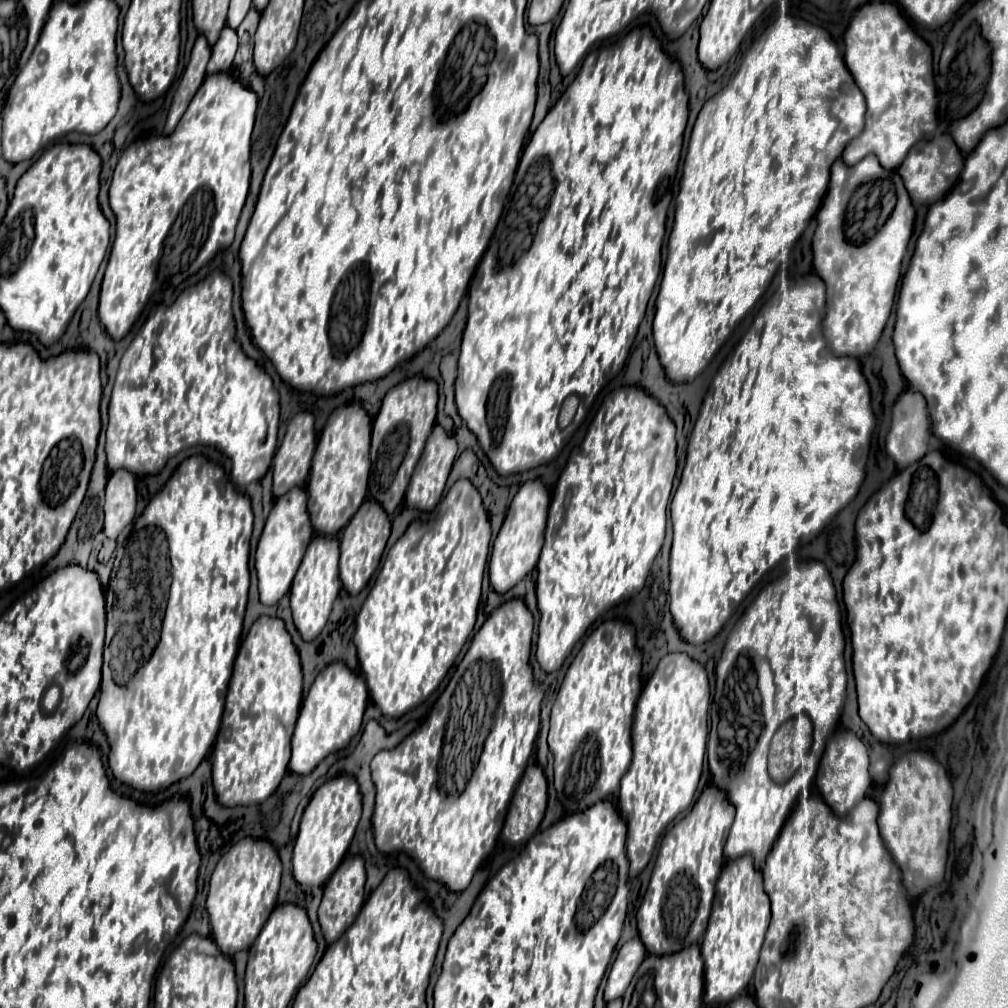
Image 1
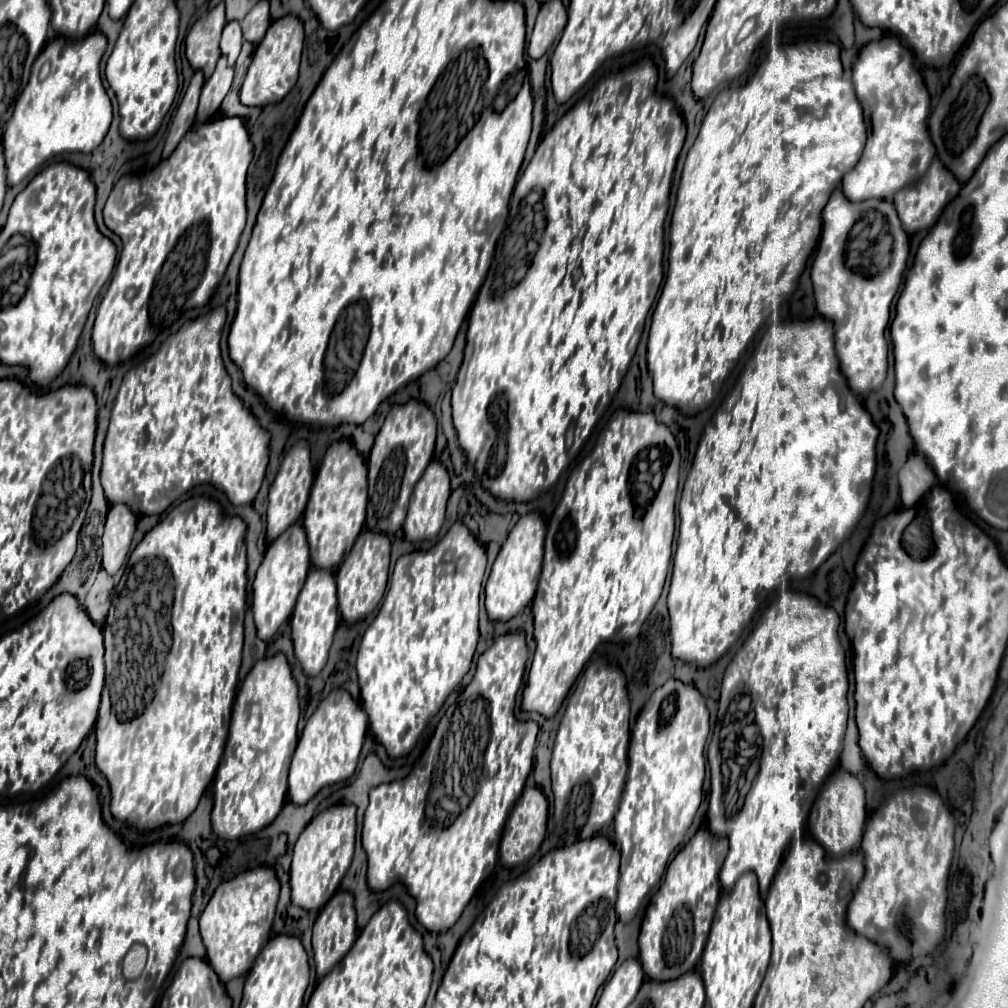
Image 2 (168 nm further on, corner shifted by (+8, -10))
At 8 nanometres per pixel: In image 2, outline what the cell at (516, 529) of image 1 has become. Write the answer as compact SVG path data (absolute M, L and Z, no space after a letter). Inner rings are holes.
M528 513L520 517L520 521L510 531L502 551L498 553L492 573L486 583L486 611L490 621L510 621L516 617L526 605L532 603L536 595L536 583L542 571L542 557L544 557L544 535L546 525L538 513Z

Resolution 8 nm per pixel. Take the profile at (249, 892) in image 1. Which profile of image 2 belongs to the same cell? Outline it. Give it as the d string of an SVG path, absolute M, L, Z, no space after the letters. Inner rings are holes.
M258 867L222 883L200 917L200 933L206 957L222 983L242 977L250 971L254 959L270 939L270 929L280 895L280 883L270 867Z

